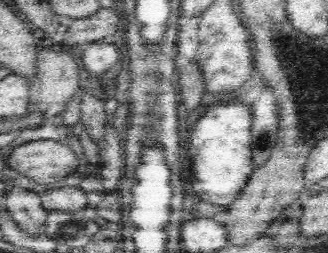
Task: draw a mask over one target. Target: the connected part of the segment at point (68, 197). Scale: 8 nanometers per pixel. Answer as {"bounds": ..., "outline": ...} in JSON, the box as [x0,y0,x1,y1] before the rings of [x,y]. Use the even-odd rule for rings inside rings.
{"bounds":[39,186,87,213],"outline":[[[63,186],[47,190],[39,197],[41,205],[47,212],[75,213],[87,207],[87,195],[75,186]]]}

